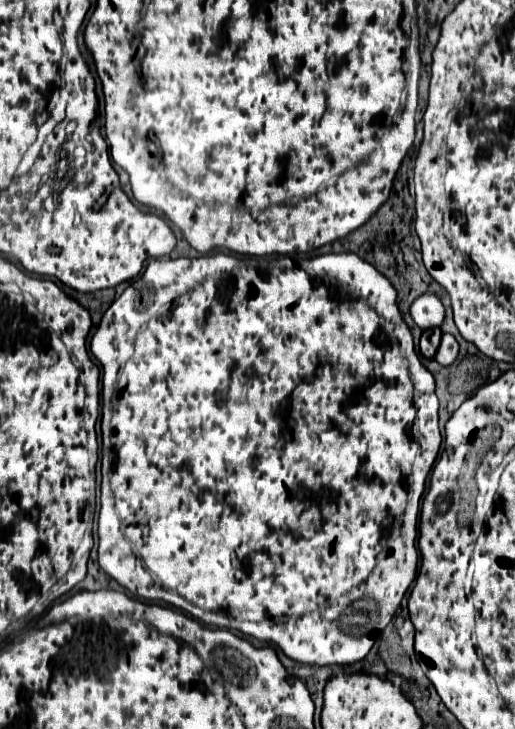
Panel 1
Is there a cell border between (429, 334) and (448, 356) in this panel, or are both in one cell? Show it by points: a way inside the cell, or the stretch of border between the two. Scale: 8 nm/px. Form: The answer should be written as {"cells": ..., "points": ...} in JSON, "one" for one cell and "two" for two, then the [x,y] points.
{"cells":"two","points":[[434,359],[438,347],[440,347],[441,338],[443,337],[443,334]]}

